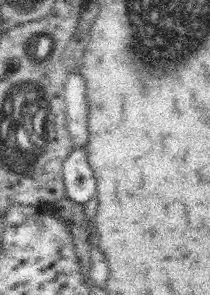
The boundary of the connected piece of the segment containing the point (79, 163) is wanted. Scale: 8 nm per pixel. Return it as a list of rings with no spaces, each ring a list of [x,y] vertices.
[[[85,148],[73,149],[62,165],[65,197],[83,205],[96,195],[96,179]]]

